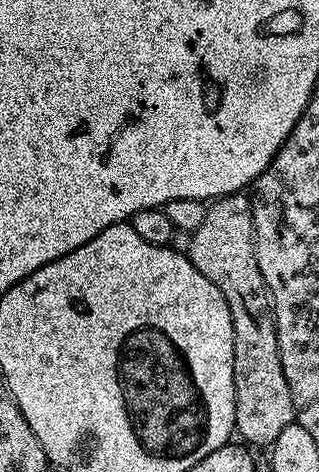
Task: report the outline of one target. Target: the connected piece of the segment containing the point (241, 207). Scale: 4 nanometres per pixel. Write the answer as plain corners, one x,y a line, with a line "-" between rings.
247,194
223,195
208,207
204,223
191,232
192,243
187,257
226,297
234,325
234,397
236,398
236,430
245,444
267,448
296,418
290,385
282,373
275,326
264,327
269,314
268,286
258,269
254,253
252,208

